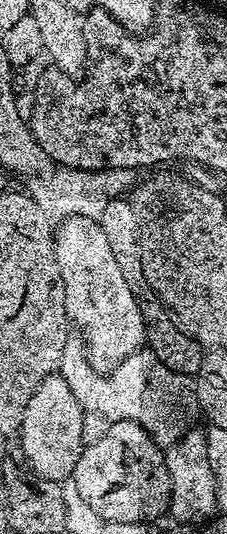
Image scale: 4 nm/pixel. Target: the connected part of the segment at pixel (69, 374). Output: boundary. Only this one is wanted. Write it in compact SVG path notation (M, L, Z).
M69 344L61 357L59 374L71 388L82 411L99 412L99 416L108 418L110 423L138 422L158 444L172 444L183 433L177 405L185 390L186 375L171 372L148 352L136 352L127 356L112 368L108 375L110 378L100 378L102 375L90 365L82 347Z

